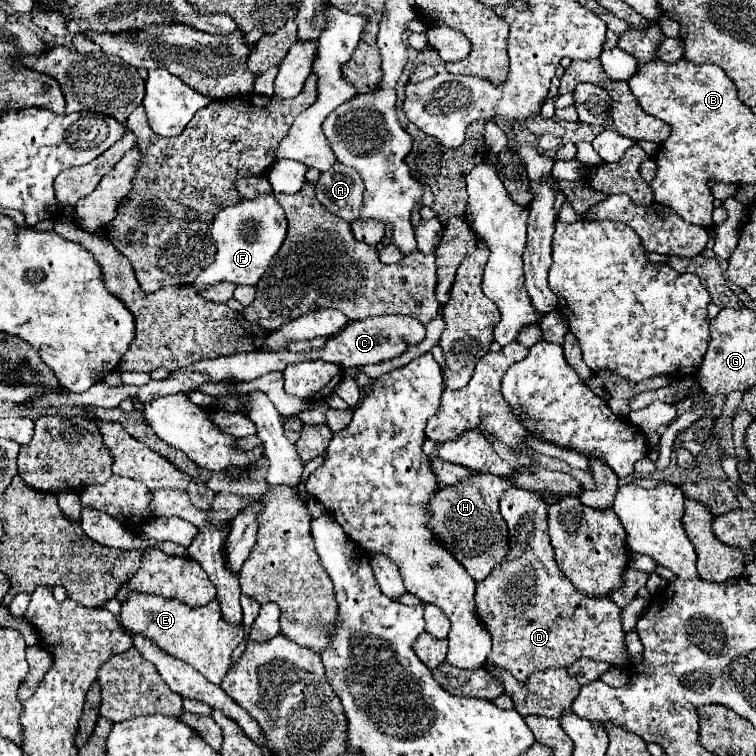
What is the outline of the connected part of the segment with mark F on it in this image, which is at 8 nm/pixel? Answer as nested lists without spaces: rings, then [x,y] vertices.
[[[258,194],[254,200],[238,200],[228,208],[222,208],[214,214],[212,220],[212,238],[216,242],[216,260],[210,264],[196,280],[194,286],[212,286],[220,280],[228,280],[234,284],[258,284],[268,264],[280,250],[286,238],[286,216],[282,206],[276,202],[274,194]]]

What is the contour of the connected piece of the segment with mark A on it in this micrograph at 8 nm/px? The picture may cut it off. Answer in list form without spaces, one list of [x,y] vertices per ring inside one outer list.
[[[336,162],[328,172],[320,174],[316,184],[316,198],[328,212],[340,216],[346,222],[360,218],[364,196],[364,182],[350,166]]]

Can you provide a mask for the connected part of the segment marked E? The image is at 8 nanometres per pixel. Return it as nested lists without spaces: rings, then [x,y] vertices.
[[[130,592],[126,602],[122,602],[122,610],[118,614],[118,624],[122,630],[130,634],[146,636],[154,646],[164,650],[166,654],[190,664],[202,676],[206,676],[212,684],[220,684],[232,664],[232,650],[244,640],[246,632],[240,624],[226,624],[222,620],[222,610],[218,608],[218,600],[210,604],[190,608],[178,600],[168,600],[154,594]]]

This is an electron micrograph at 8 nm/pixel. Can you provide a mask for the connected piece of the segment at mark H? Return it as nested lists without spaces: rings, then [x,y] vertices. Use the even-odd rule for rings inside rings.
[[[514,470],[512,474],[508,476],[494,476],[492,472],[474,472],[470,474],[466,480],[462,480],[462,484],[456,484],[456,486],[444,486],[440,488],[432,498],[430,498],[430,504],[426,504],[426,510],[430,512],[430,520],[428,520],[428,528],[432,532],[436,532],[436,540],[440,540],[440,544],[444,548],[450,548],[450,554],[456,556],[456,560],[466,568],[466,572],[476,580],[480,582],[482,576],[488,576],[490,570],[494,566],[498,566],[506,552],[508,552],[508,528],[506,528],[506,522],[504,518],[500,516],[500,510],[498,510],[498,500],[500,496],[514,486],[514,476],[516,476],[518,470]]]

